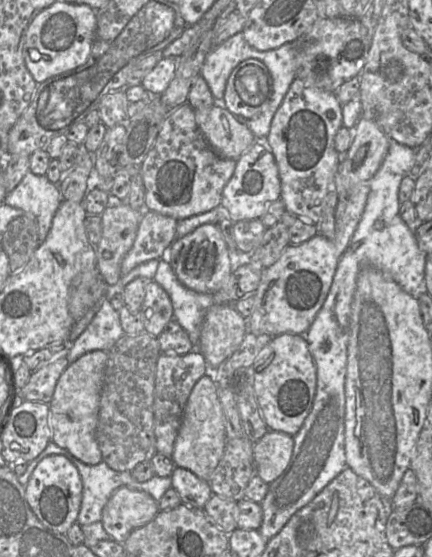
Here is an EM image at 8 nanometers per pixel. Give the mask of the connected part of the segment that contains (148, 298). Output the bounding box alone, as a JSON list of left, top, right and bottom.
[141,280,174,338]

